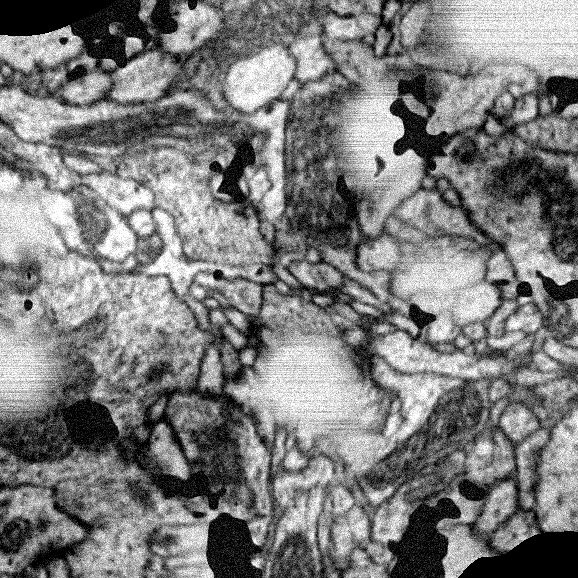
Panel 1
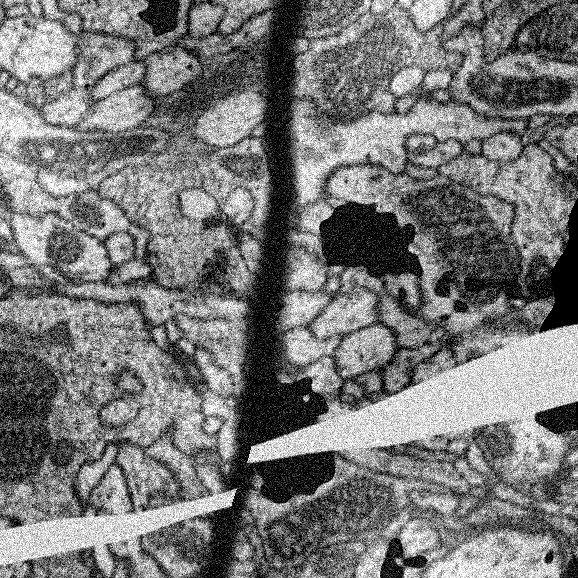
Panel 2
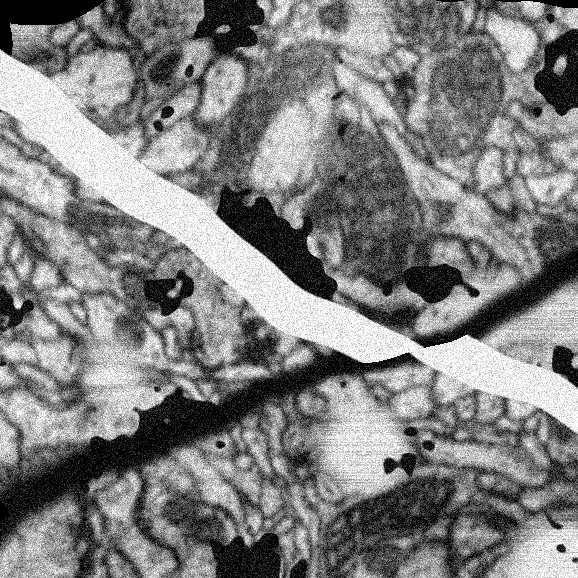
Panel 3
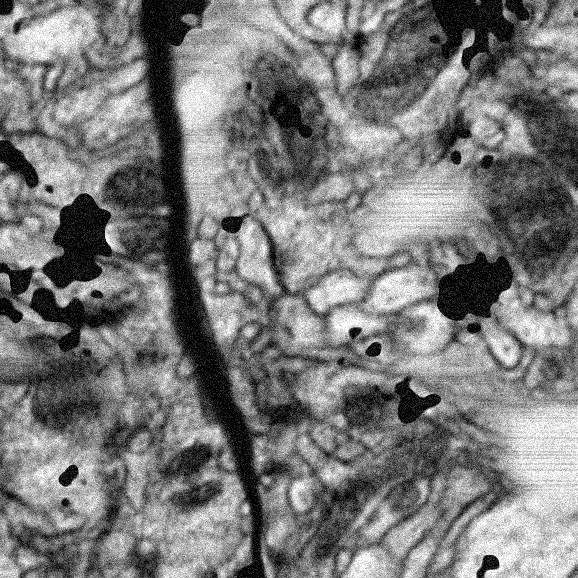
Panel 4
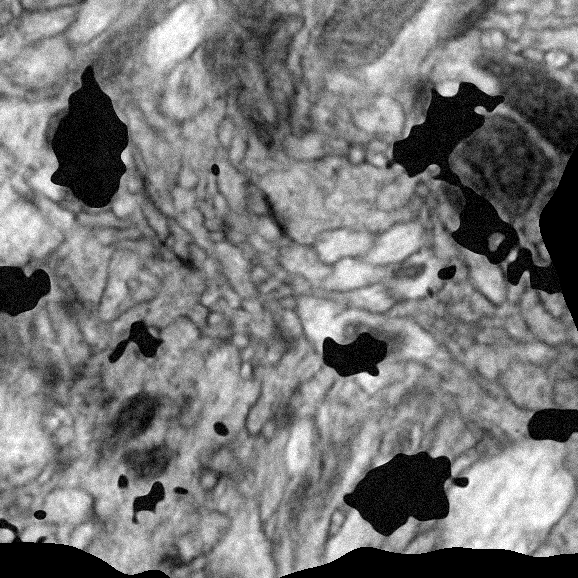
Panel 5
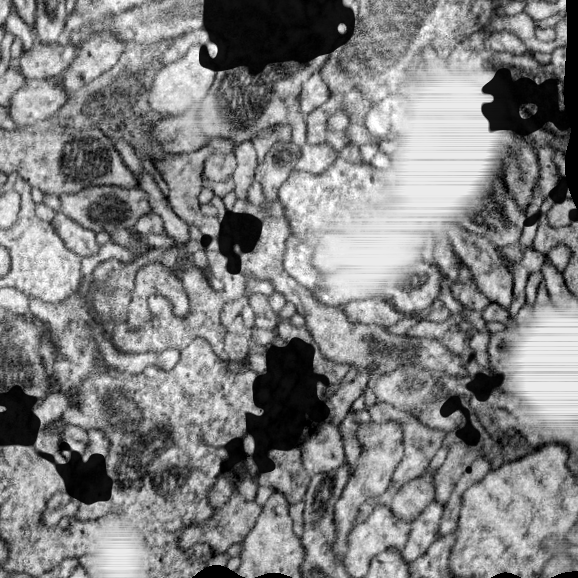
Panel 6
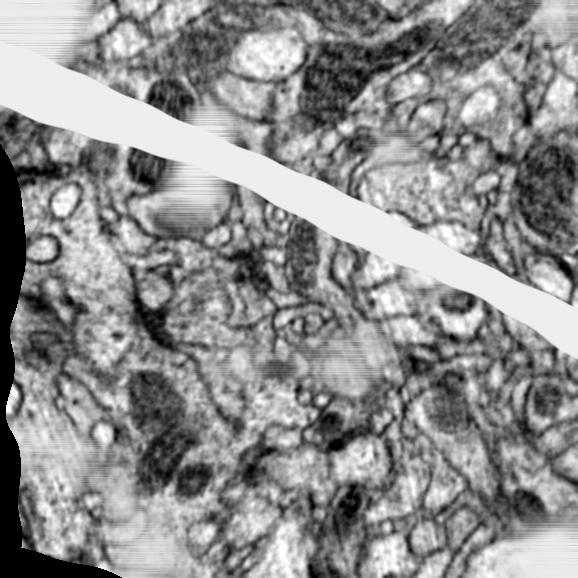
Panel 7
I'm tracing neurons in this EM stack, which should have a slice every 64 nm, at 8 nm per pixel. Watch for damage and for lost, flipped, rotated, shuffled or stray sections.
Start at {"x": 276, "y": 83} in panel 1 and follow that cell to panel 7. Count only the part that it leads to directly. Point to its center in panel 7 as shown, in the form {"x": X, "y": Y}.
{"x": 264, "y": 56}

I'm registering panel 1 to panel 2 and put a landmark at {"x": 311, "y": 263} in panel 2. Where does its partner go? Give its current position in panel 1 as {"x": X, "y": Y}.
{"x": 412, "y": 243}

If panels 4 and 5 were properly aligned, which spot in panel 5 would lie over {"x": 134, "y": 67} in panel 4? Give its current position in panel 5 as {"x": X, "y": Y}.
{"x": 61, "y": 14}

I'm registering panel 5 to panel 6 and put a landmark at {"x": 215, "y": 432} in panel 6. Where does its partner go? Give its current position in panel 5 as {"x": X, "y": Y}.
{"x": 194, "y": 415}

